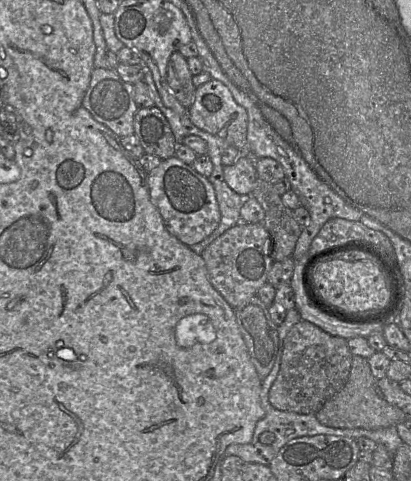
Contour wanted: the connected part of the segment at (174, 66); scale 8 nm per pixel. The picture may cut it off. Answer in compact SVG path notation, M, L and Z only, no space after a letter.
M174 52L167 64L166 79L172 94L185 107L194 102L196 87L192 82L187 59L179 52Z

